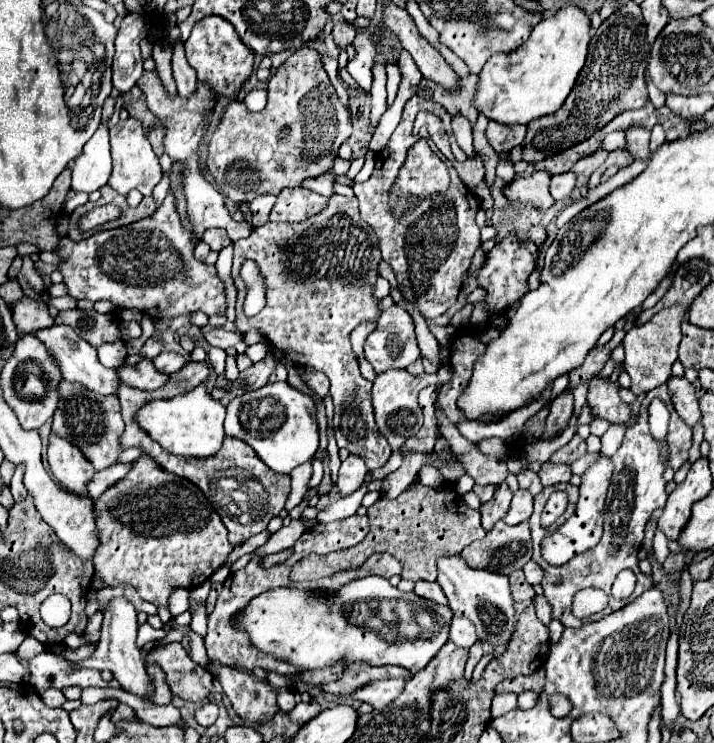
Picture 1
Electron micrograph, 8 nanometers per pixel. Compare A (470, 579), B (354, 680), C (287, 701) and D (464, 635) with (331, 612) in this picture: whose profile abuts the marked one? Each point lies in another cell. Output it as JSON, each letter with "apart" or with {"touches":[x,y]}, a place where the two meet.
{"A":{"touches":[451,609]},"B":{"touches":[359,661]},"C":"apart","D":{"touches":[449,627]}}

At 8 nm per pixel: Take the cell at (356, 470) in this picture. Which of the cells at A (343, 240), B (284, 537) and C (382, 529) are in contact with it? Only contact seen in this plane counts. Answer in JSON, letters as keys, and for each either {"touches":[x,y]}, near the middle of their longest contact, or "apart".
{"A":{"touches":[362,460]},"B":"apart","C":"apart"}

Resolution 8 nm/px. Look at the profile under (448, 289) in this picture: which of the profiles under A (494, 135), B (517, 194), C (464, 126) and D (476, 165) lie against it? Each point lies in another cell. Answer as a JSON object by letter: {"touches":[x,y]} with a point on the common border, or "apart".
{"A":"apart","B":"apart","C":{"touches":[456,138]},"D":{"touches":[460,177]}}

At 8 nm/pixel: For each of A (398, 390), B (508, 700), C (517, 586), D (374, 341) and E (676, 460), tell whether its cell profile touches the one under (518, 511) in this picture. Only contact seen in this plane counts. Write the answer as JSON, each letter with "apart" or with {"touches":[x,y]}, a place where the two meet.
{"A":"apart","B":"apart","C":"apart","D":"apart","E":{"touches":[533,508]}}

